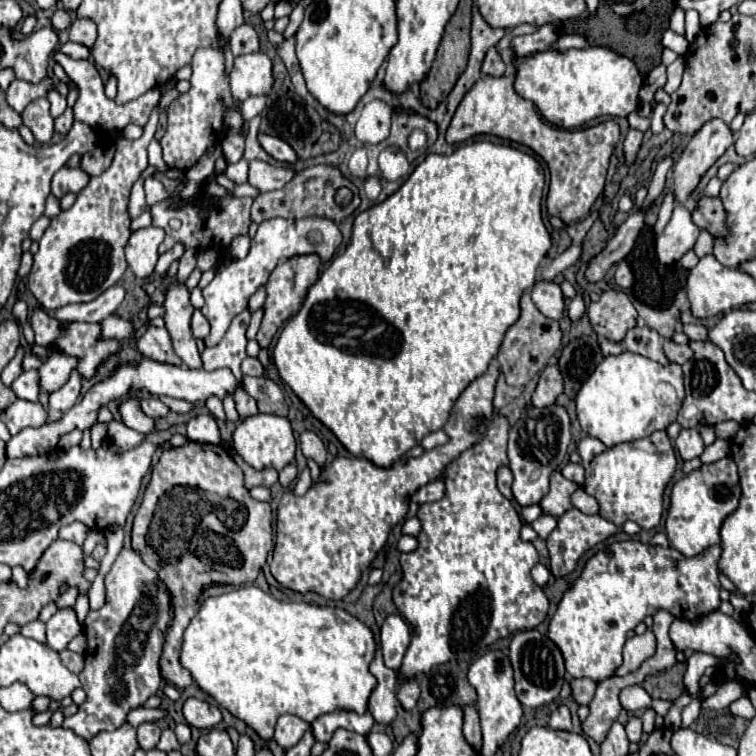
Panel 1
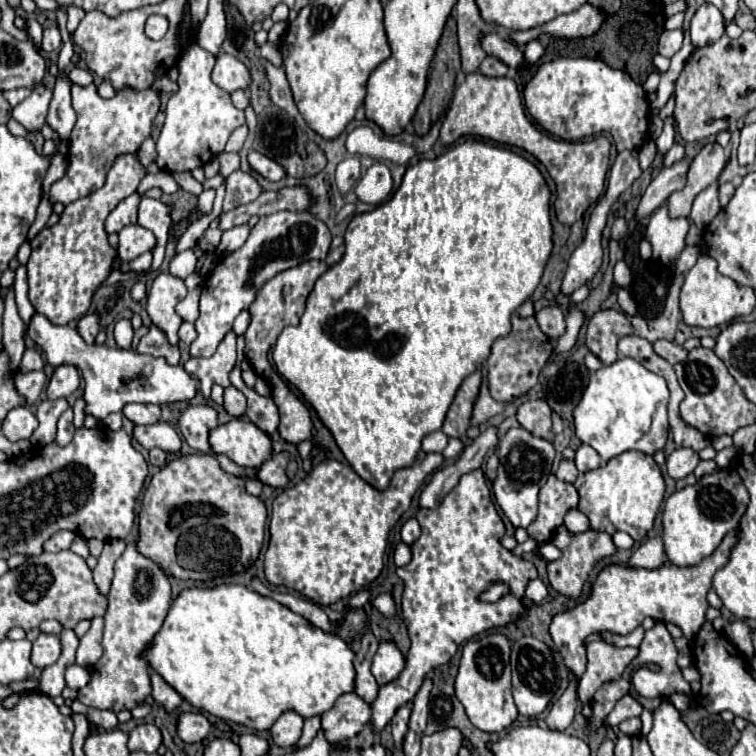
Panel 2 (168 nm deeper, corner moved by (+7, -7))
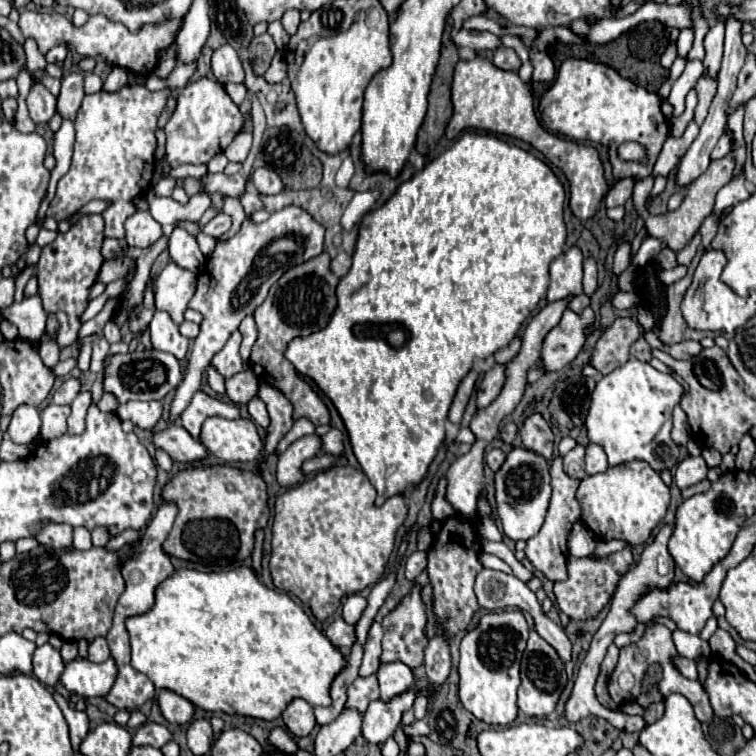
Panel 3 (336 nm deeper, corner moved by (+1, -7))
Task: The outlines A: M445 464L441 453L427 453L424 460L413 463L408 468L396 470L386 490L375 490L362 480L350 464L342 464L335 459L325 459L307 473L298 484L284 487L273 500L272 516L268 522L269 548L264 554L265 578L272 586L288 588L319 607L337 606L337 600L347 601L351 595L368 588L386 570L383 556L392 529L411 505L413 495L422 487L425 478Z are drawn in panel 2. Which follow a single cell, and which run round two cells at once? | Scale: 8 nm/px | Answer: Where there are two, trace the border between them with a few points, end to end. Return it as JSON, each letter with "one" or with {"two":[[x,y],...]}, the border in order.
{"A":"one"}

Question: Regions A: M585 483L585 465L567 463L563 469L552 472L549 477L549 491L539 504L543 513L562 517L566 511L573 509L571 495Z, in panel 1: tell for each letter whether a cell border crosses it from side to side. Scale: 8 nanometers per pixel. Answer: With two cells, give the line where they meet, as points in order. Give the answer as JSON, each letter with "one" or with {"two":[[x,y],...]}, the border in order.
{"A":{"two":[[561,471],[563,476],[579,485]]}}

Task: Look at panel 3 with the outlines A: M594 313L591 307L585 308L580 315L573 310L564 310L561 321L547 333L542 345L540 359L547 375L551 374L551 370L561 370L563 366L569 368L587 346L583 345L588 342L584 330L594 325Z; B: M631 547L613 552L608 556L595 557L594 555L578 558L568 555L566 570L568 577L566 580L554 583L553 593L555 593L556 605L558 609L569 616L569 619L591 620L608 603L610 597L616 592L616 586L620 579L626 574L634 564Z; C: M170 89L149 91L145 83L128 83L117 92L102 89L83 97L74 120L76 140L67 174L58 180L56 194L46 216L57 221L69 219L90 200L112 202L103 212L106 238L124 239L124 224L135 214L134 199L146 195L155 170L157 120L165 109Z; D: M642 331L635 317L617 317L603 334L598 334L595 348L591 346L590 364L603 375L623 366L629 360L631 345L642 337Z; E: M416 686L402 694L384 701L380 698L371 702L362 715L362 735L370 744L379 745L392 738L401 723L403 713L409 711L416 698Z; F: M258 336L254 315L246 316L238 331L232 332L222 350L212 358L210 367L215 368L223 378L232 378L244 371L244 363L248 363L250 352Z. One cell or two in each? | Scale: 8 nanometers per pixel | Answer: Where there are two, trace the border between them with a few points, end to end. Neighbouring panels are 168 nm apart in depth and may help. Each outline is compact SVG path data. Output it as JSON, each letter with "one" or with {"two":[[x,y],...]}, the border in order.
{"A":"one","B":"one","C":"one","D":"one","E":"one","F":{"two":[[238,330],[241,337],[239,354],[244,362]]}}

